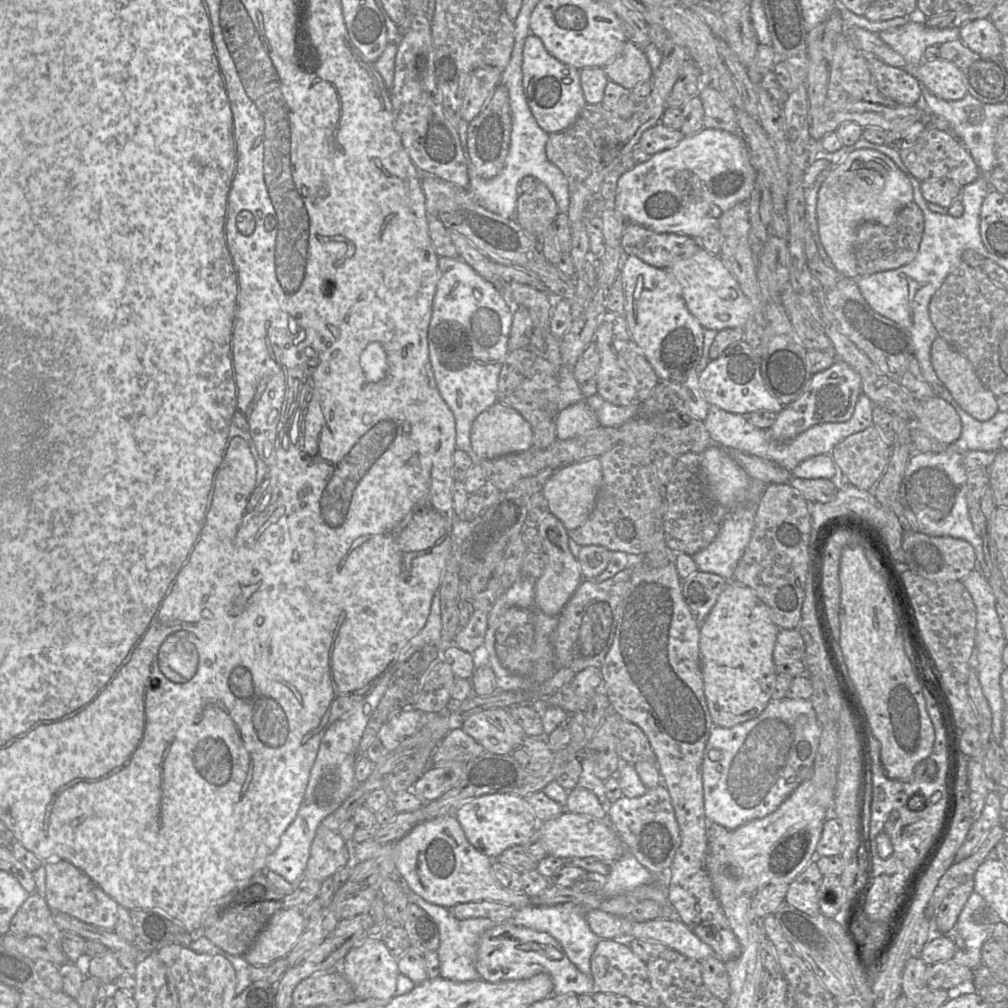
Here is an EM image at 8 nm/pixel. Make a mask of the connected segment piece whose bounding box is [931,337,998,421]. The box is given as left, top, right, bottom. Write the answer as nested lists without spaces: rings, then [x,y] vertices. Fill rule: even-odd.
[[[941,337],[931,345],[931,364],[938,379],[970,416],[978,421],[987,421],[998,412],[997,397],[982,384],[969,360]]]

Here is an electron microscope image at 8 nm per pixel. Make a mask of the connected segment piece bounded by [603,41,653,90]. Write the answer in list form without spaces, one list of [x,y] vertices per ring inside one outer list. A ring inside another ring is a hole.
[[[628,41],[621,53],[604,68],[608,79],[626,89],[650,81],[653,70],[645,53]]]

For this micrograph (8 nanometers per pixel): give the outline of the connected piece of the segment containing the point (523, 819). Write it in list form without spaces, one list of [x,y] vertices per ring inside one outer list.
[[[505,793],[486,794],[466,801],[456,810],[455,817],[469,843],[493,860],[508,848],[525,845],[539,823],[524,798]]]

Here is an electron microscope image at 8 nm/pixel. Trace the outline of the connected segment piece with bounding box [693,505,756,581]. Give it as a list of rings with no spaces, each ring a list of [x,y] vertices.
[[[743,505],[726,514],[715,540],[693,556],[699,571],[733,581],[734,571],[753,533],[755,514],[756,505]]]

